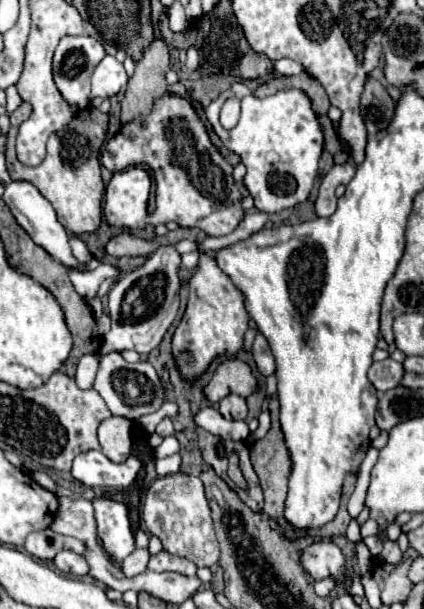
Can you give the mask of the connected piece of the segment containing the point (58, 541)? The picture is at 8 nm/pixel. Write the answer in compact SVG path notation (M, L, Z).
M43 529L43 531L31 533L27 537L27 541L25 541L25 551L29 555L37 557L37 559L43 559L43 561L53 559L63 549L71 549L71 551L79 551L79 553L85 551L85 547L83 547L81 541L77 541L73 537L57 535L51 529Z

